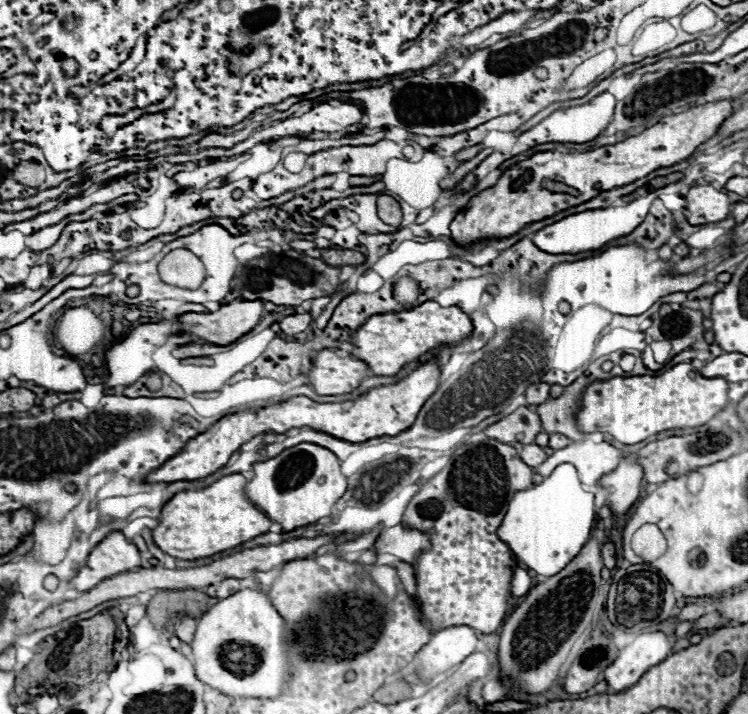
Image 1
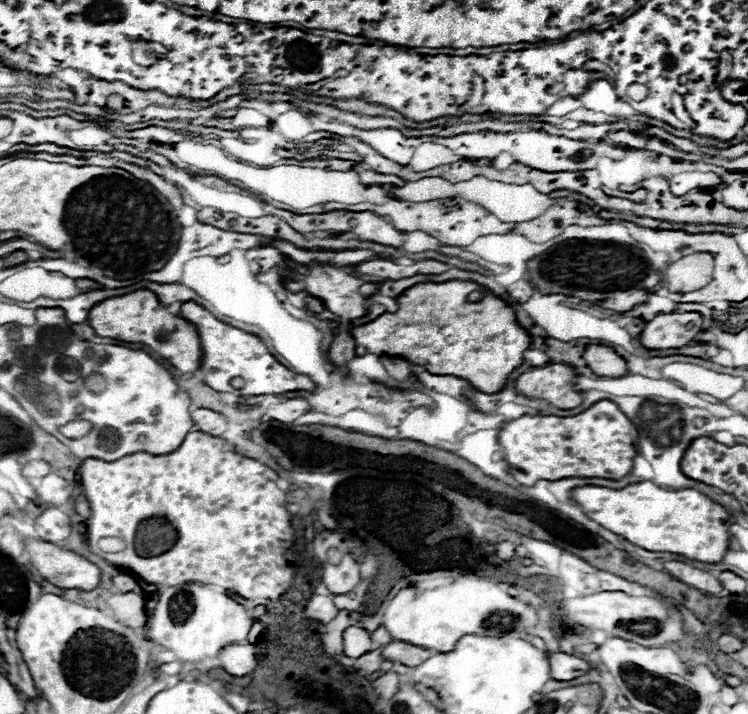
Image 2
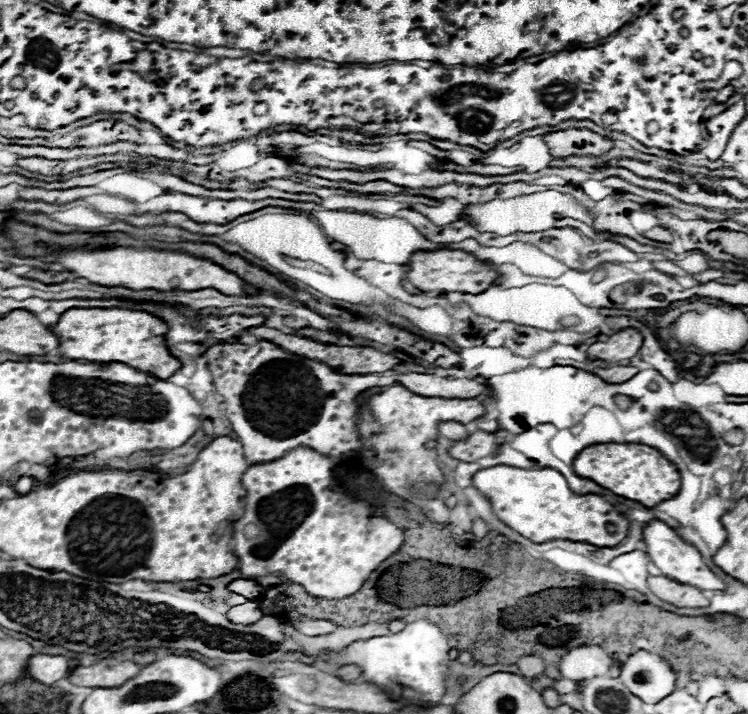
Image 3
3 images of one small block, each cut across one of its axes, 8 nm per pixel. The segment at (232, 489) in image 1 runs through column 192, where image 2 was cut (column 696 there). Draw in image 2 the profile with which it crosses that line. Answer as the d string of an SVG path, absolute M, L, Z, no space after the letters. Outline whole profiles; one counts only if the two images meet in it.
M648 480L622 490L604 486L582 486L572 492L580 508L606 530L624 536L628 542L650 552L682 554L700 562L720 562L728 552L730 512L694 488L668 490Z

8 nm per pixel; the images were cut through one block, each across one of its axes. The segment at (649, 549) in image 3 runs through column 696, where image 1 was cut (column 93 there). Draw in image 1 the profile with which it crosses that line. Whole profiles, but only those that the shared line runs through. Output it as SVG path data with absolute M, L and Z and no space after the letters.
M112 532L92 550L92 554L88 556L88 564L76 574L72 586L76 590L88 592L106 578L132 572L142 566L144 564L140 560L138 548L128 542L122 532Z

